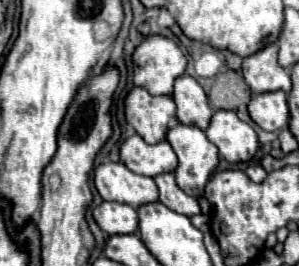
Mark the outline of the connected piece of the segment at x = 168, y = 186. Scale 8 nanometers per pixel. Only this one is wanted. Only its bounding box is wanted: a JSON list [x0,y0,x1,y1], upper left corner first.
[154,172,200,216]

